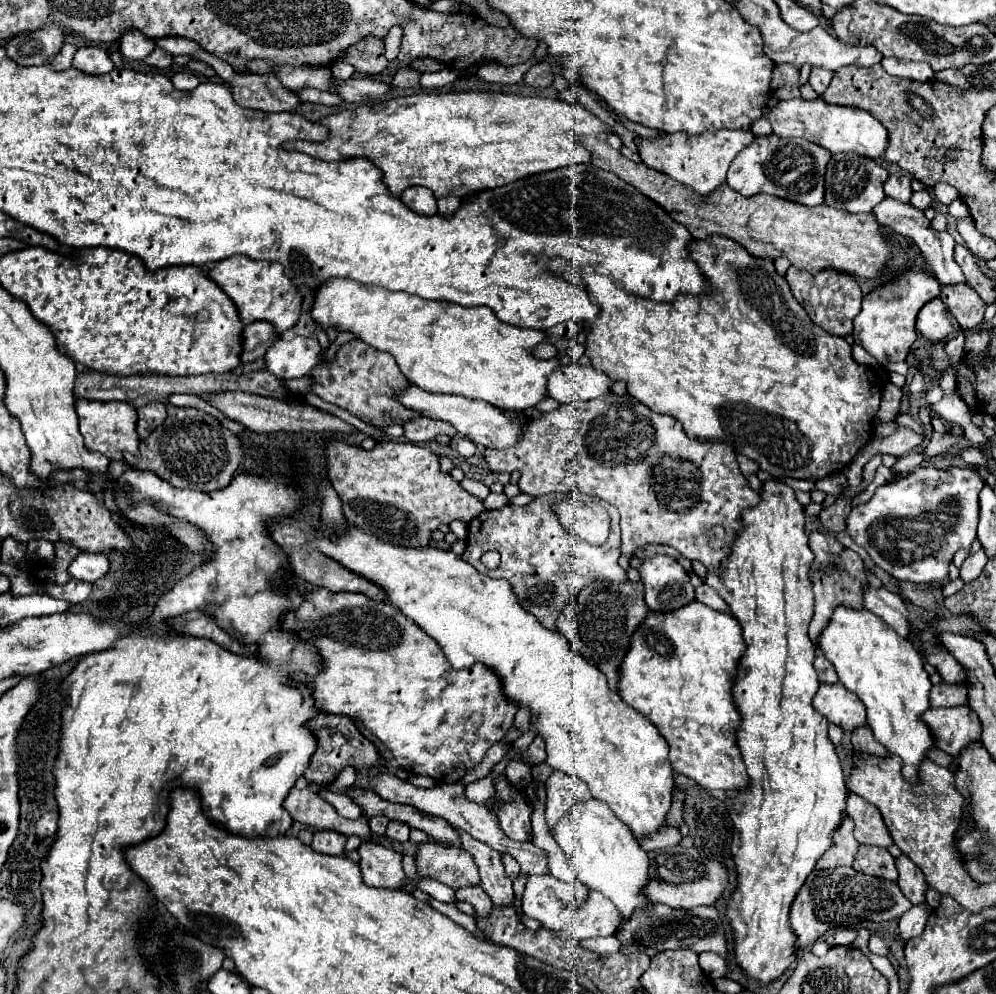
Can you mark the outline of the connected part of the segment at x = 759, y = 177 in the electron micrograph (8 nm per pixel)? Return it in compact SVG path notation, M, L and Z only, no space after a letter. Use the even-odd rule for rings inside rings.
M756 136L752 146L746 146L728 170L728 186L742 196L756 196L760 192L792 200L804 206L818 206L824 202L824 170L832 154L818 144L804 138Z

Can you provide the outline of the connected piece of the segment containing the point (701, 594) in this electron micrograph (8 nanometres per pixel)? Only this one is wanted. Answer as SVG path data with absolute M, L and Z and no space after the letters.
M702 584L702 586L696 588L696 600L704 602L706 606L710 606L710 608L714 608L714 610L728 612L728 614L730 614L730 606L726 606L724 600L722 600L710 586L706 586L706 584Z

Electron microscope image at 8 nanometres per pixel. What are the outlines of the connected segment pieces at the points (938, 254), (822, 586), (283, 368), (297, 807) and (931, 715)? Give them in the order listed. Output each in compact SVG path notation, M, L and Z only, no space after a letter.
M884 198L876 208L874 208L874 216L878 218L880 224L884 226L890 226L892 230L896 230L898 234L914 240L914 244L922 250L922 254L926 256L928 264L930 264L930 270L934 272L934 276L938 278L938 282L942 286L948 286L948 284L962 284L964 282L964 274L958 266L958 262L954 260L954 238L948 234L948 232L938 232L930 226L930 220L924 216L922 210L914 208L912 204L904 204L904 202L896 202L892 198Z
M812 532L810 534L810 550L814 552L814 562L810 566L810 580L814 586L814 596L816 596L816 608L814 608L814 618L810 622L810 640L816 644L818 654L820 654L820 634L822 630L828 626L832 612L836 610L836 606L850 606L850 608L862 608L862 590L868 588L868 580L866 580L866 570L864 570L864 562L862 558L842 546L834 534L830 532Z
M298 336L294 340L278 338L266 350L264 370L282 380L302 378L312 370L312 366L316 366L318 354L320 354L320 344L316 336L310 338Z
M292 788L288 798L284 800L284 808L290 812L290 816L306 826L312 826L316 830L336 830L340 834L356 834L362 840L370 840L370 828L366 818L358 820L346 820L336 814L336 810L324 802L316 792L310 790L298 790Z
M970 706L932 708L924 714L924 722L932 726L938 738L938 748L950 756L958 756L966 746L980 742L980 718Z

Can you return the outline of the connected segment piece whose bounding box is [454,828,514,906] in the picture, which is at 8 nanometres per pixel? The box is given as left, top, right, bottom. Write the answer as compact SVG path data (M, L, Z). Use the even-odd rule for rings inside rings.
M454 828L454 830L460 836L462 848L472 854L472 858L478 866L480 878L482 878L482 888L492 898L494 906L512 906L514 904L512 882L508 880L508 876L504 872L500 852L490 848L484 842L476 842L476 838L472 838L468 832L464 832L460 828Z

